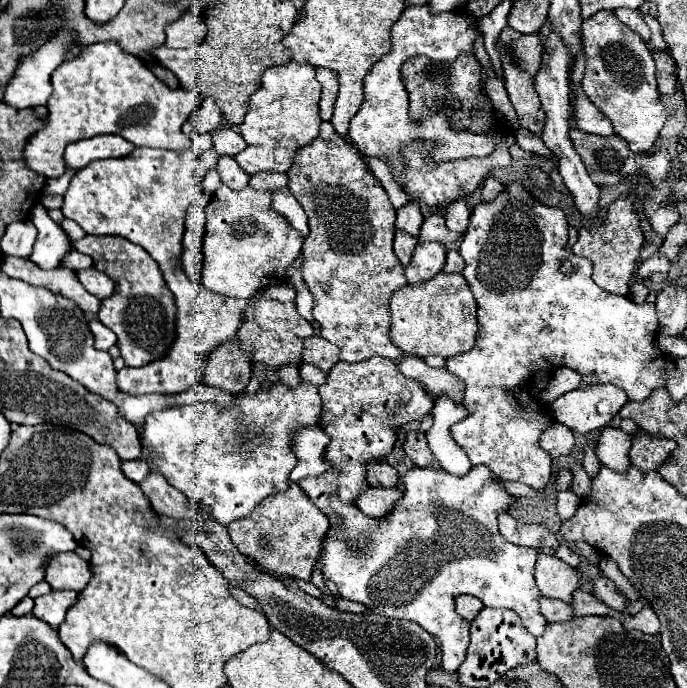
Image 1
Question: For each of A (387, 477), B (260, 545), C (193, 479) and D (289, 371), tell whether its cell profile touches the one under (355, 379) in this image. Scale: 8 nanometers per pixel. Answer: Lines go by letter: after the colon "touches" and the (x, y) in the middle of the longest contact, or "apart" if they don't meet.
A: touches (365, 468)
B: touches (311, 500)
C: touches (321, 406)
D: apart

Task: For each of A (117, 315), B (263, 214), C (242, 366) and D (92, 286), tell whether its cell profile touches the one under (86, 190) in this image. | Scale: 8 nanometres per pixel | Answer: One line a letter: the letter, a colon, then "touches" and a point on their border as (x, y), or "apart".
A: touches (163, 281)
B: touches (225, 295)
C: touches (211, 352)
D: apart

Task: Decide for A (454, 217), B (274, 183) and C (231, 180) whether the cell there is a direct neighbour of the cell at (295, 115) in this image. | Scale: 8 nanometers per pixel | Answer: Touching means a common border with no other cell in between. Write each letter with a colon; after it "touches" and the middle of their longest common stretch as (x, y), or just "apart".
A: apart
B: touches (269, 171)
C: touches (241, 167)

